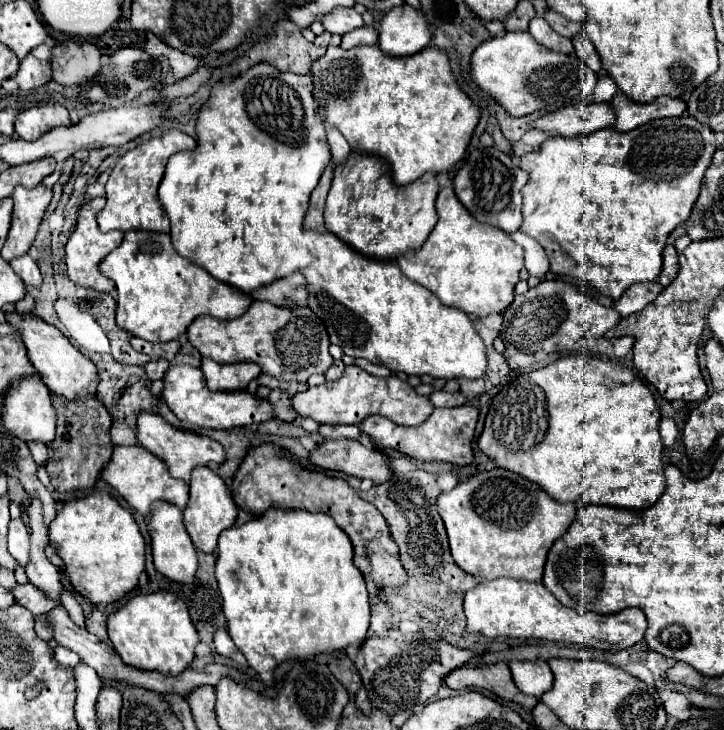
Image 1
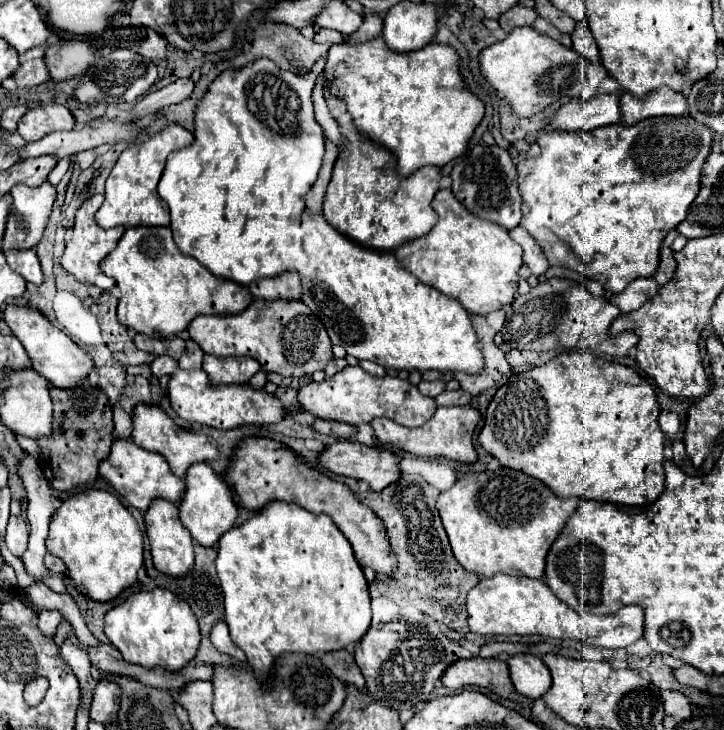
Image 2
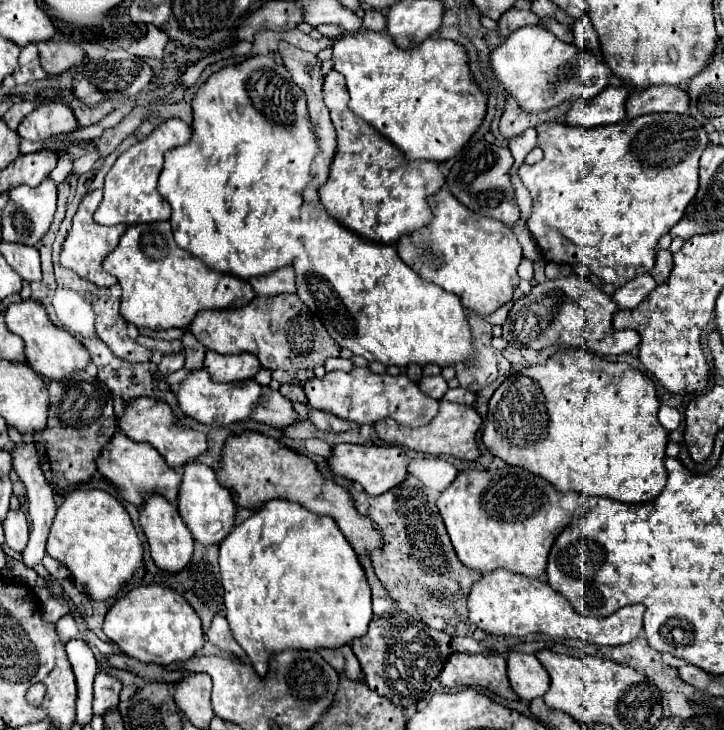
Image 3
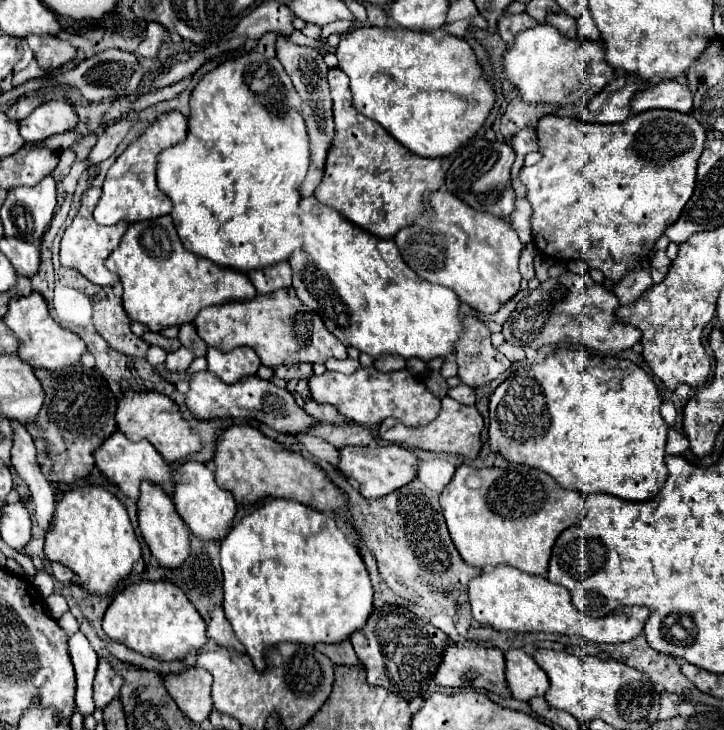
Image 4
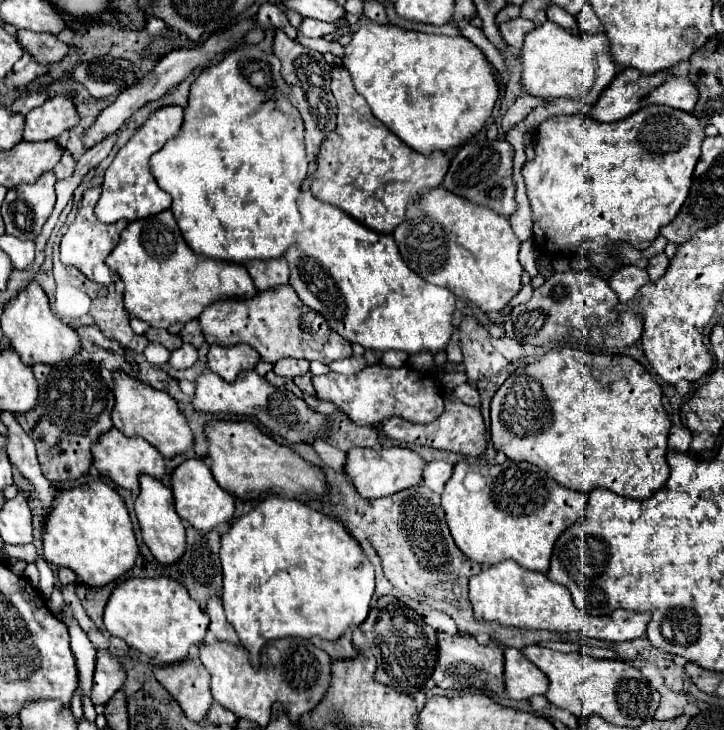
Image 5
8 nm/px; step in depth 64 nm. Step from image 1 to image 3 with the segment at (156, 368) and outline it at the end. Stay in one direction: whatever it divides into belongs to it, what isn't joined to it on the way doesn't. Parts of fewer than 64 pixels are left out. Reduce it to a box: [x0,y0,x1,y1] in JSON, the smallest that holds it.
[158,352,184,374]

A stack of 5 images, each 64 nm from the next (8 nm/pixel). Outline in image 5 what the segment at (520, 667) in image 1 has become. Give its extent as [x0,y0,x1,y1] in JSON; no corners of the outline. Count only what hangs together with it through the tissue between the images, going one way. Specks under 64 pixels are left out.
[504,648,548,700]

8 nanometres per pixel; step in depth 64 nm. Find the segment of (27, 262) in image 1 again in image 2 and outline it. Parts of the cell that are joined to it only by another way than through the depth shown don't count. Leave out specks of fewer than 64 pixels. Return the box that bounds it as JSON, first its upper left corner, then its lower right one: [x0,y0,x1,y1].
[4,250,42,284]

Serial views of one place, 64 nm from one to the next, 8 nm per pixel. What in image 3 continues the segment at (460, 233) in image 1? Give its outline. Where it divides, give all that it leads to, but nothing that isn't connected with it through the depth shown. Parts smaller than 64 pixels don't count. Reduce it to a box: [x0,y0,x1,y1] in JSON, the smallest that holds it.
[396,186,522,314]

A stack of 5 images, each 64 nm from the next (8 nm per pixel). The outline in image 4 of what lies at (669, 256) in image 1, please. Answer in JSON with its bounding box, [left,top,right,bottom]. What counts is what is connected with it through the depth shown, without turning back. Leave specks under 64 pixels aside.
[650,250,670,282]

